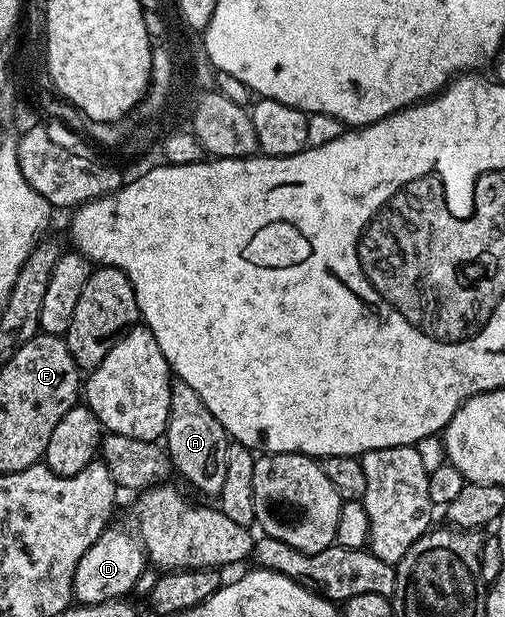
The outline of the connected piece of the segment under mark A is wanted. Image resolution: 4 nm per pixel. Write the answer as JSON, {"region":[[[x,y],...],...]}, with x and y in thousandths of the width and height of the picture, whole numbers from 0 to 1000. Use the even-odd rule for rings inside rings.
{"region":[[[358,619],[339,621],[341,658],[325,708],[325,724],[337,736],[343,763],[352,765],[392,797],[428,807],[444,794],[444,775],[451,770],[451,729],[455,705],[436,690],[428,671],[404,658],[396,639],[380,626]]]}

